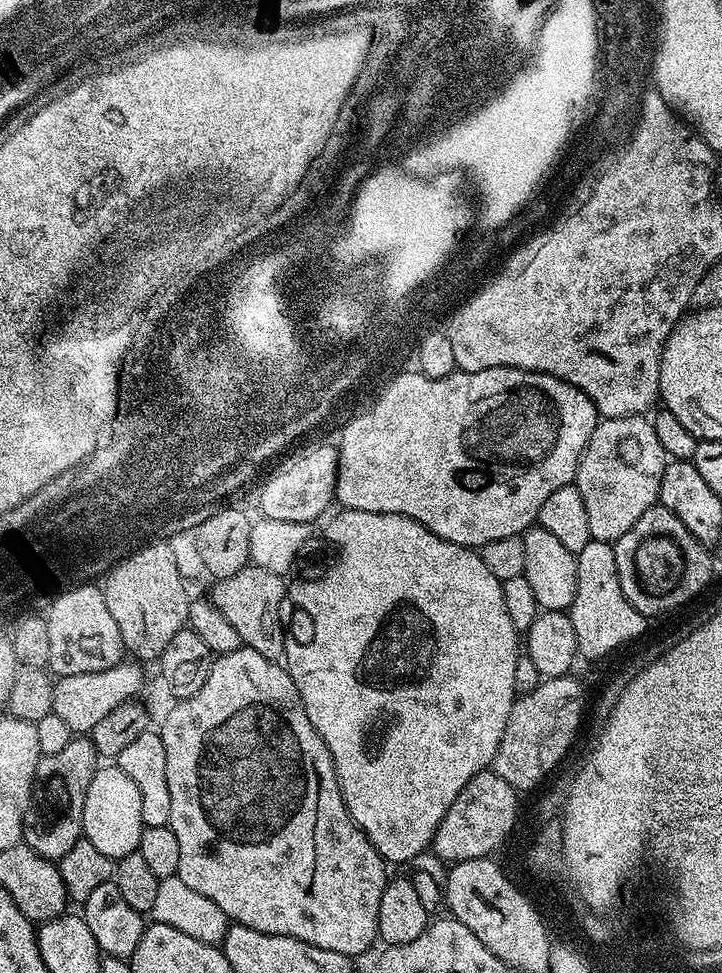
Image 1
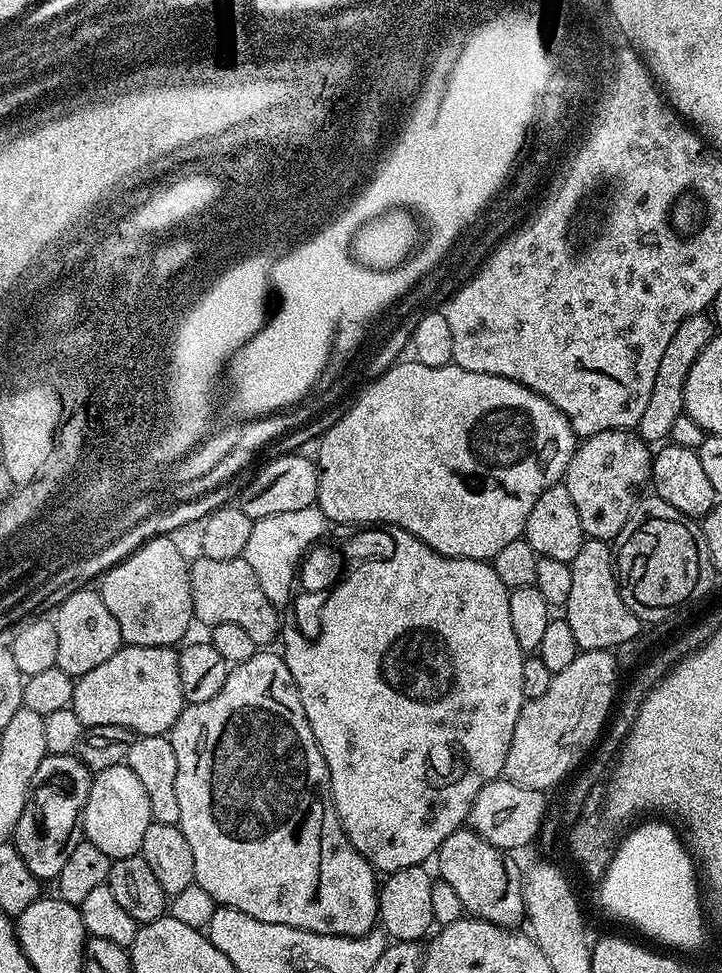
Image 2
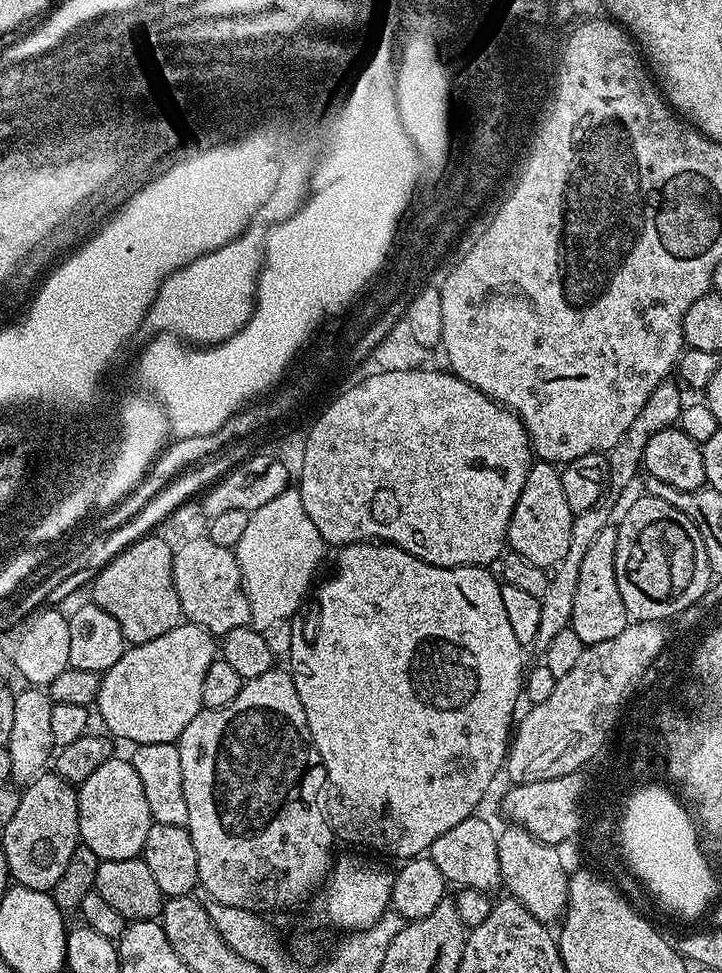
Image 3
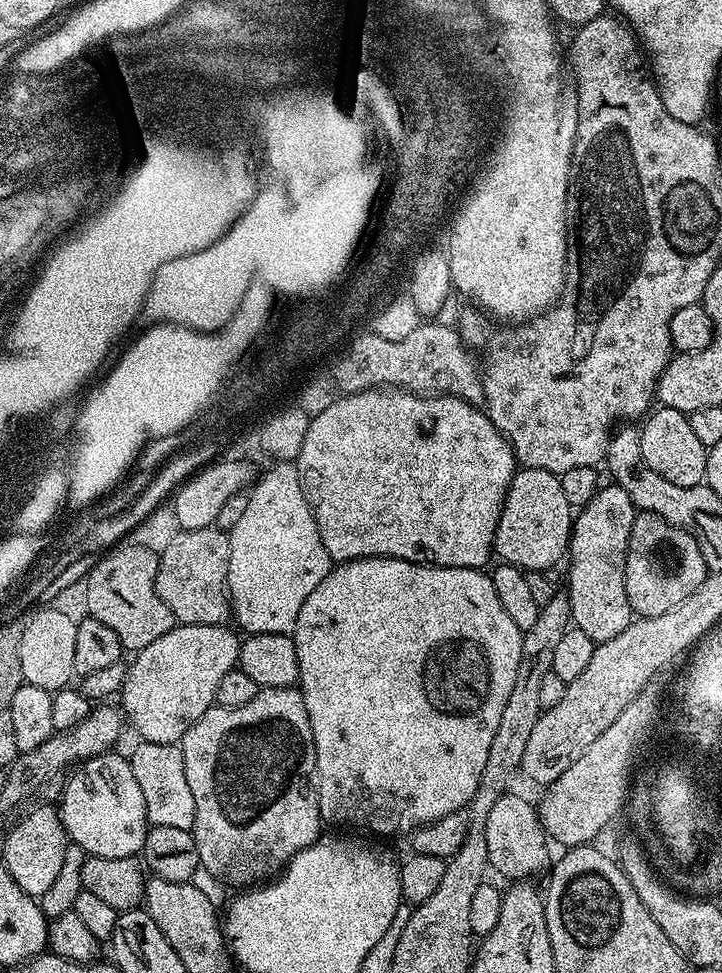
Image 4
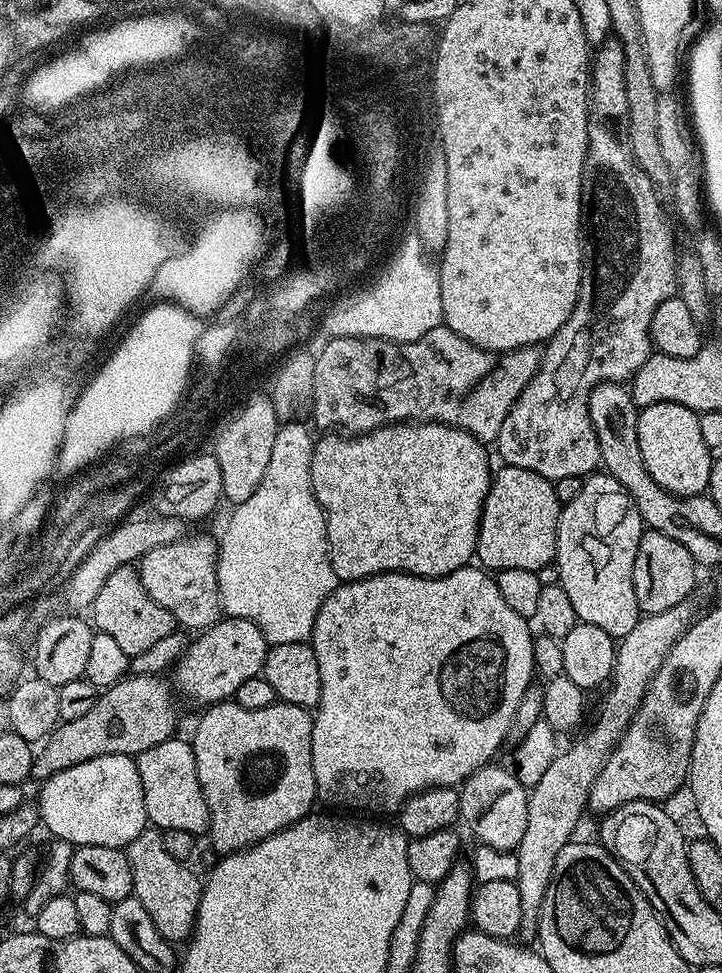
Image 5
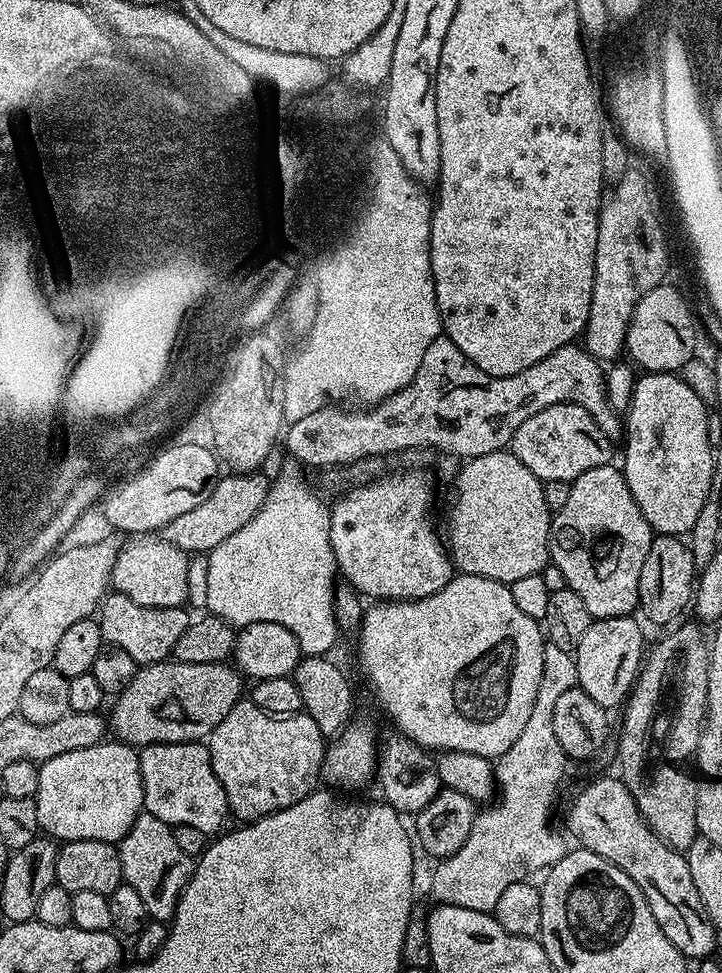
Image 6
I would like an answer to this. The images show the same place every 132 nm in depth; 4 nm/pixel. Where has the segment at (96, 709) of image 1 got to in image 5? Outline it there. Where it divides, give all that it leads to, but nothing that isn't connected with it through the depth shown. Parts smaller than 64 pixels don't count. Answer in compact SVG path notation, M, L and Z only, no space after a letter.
M222 618L197 636L200 637L193 639L176 661L174 671L181 690L190 699L197 700L200 706L211 706L235 697L238 686L242 686L246 678L263 673L270 645L254 622L242 618Z

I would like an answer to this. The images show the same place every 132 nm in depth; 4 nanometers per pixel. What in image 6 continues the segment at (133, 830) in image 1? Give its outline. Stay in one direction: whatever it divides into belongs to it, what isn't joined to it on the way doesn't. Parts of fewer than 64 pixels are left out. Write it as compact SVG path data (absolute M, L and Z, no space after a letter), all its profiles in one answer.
M101 742L94 746L70 750L66 754L58 754L40 764L38 790L34 799L38 806L38 822L49 837L60 842L97 840L107 844L116 844L128 833L130 826L134 826L134 822L144 807L140 753L130 744L108 743Z

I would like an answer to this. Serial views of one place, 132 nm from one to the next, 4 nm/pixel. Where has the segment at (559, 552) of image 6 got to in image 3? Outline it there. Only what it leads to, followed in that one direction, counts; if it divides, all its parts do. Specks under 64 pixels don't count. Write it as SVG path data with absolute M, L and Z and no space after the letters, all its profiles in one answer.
M609 526L598 534L598 539L590 546L582 562L582 570L578 573L578 591L574 594L574 614L571 627L578 638L582 638L585 646L606 642L626 630L630 617L622 602L622 594L618 594L616 581L616 528Z

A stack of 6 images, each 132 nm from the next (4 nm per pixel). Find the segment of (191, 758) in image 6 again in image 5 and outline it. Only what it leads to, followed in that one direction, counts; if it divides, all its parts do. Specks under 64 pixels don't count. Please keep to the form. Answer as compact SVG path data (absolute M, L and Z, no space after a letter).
M173 738L166 742L158 742L158 746L150 746L150 750L141 752L139 756L135 757L135 761L142 782L148 824L160 830L186 830L191 836L199 837L208 831L210 810L206 798L202 794L202 786L198 782L198 766L194 762L192 745L187 739L180 739Z

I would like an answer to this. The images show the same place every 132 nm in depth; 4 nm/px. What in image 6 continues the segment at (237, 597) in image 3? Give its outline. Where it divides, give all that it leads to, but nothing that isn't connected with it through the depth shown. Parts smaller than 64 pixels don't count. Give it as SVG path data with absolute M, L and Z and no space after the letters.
M136 538L133 544L125 543L112 567L111 587L126 594L130 602L151 608L178 608L188 596L189 553L161 538Z

